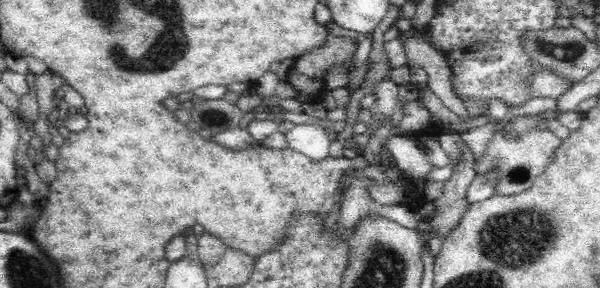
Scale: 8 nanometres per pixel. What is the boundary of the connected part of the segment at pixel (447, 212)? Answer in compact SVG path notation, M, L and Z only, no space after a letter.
M453 132L458 136L456 146L458 146L458 155L450 158L451 178L445 180L445 186L441 198L435 202L437 212L435 218L430 222L432 226L431 233L444 236L450 231L468 209L468 202L464 199L469 185L476 177L474 169L475 156L471 146L463 140L463 133Z

